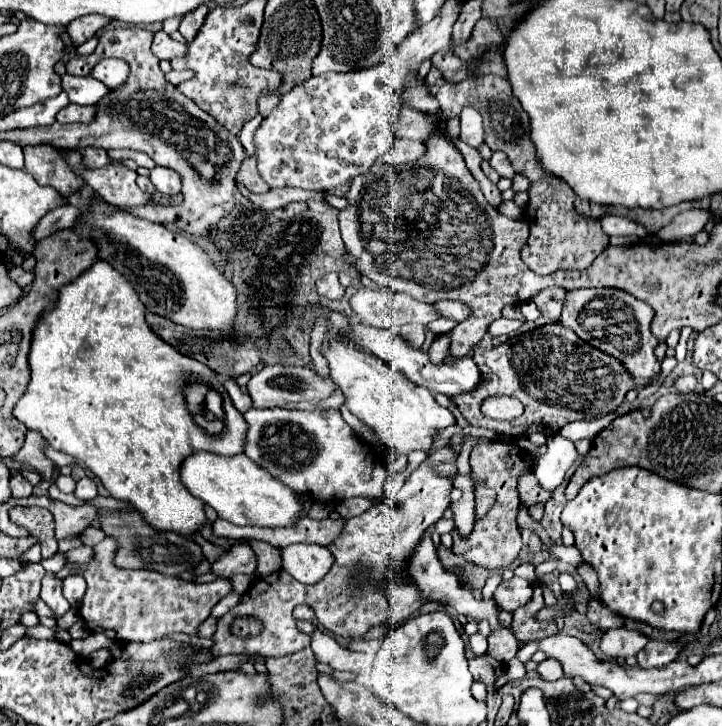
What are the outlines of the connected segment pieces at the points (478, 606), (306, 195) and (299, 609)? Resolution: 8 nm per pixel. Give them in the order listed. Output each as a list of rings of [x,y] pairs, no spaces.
[[[431,528],[423,534],[423,538],[417,542],[415,550],[411,552],[409,560],[407,560],[407,574],[411,578],[411,582],[417,586],[417,590],[421,592],[421,598],[427,600],[427,602],[437,602],[437,604],[443,604],[443,606],[453,606],[459,614],[463,616],[469,616],[473,620],[483,620],[487,618],[489,624],[491,624],[491,630],[501,630],[499,626],[499,612],[497,608],[491,604],[491,602],[477,602],[471,594],[471,586],[459,586],[459,574],[447,570],[439,558],[437,558],[437,548],[433,546],[433,540],[431,540]]]
[[[237,182],[237,190],[247,198],[251,200],[253,204],[259,204],[261,208],[265,210],[275,210],[275,208],[281,208],[289,202],[307,202],[309,198],[319,198],[319,200],[325,200],[323,194],[319,192],[307,192],[307,190],[299,190],[299,188],[277,188],[277,190],[269,190],[265,194],[251,194],[241,182]]]
[[[299,605],[293,611],[293,615],[297,620],[307,620],[307,622],[313,622],[319,630],[325,630],[319,622],[317,622],[317,618],[315,618],[315,612],[311,610],[311,608],[307,608],[307,605]]]

